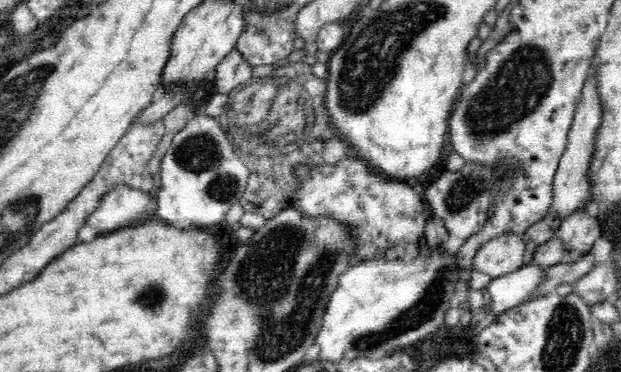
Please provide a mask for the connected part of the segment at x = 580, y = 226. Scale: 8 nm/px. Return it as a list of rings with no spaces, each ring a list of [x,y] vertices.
[[[582,206],[574,214],[566,216],[560,224],[560,230],[556,232],[556,236],[562,238],[562,242],[566,244],[566,252],[570,252],[564,258],[564,262],[590,252],[600,234],[602,234],[600,222],[598,218],[588,214],[588,206]]]

